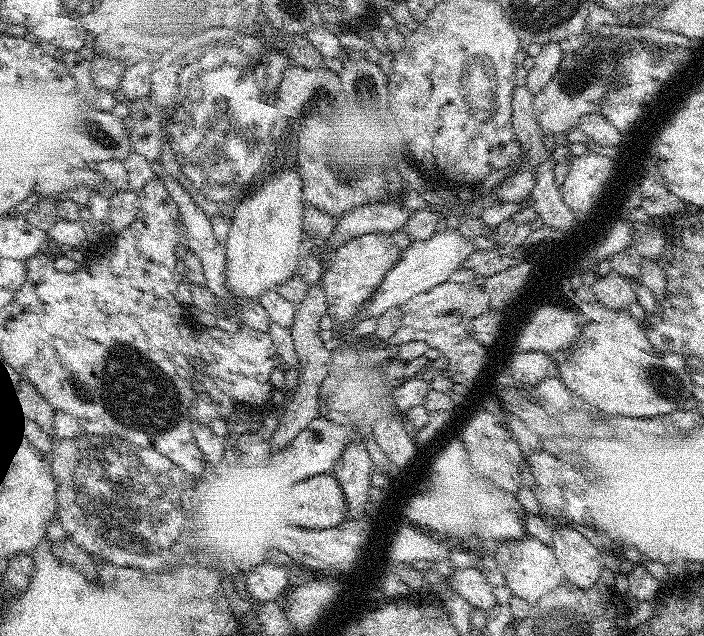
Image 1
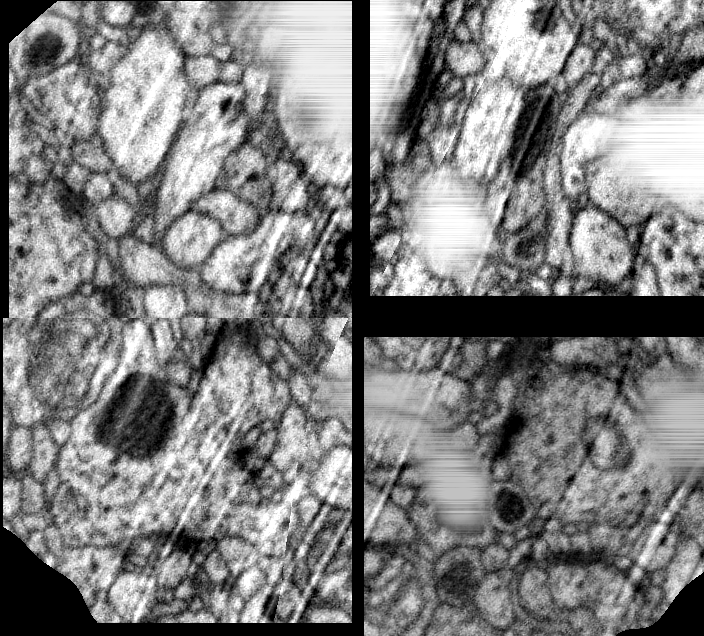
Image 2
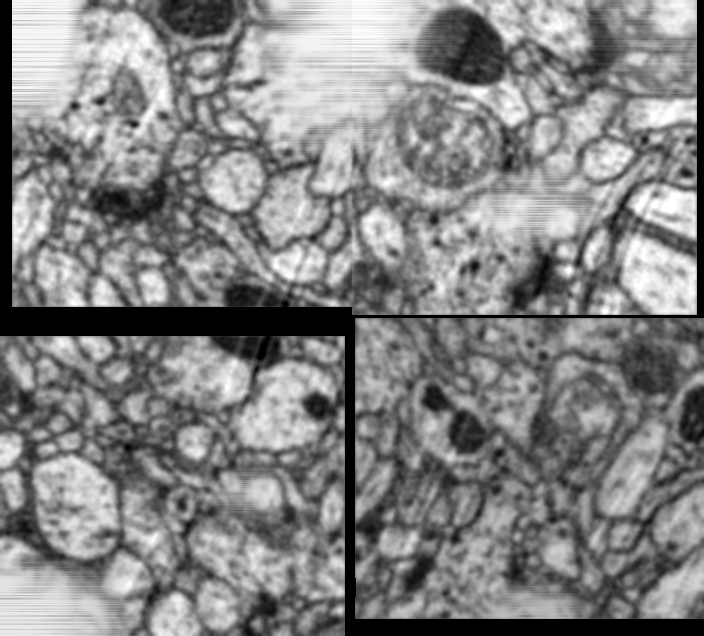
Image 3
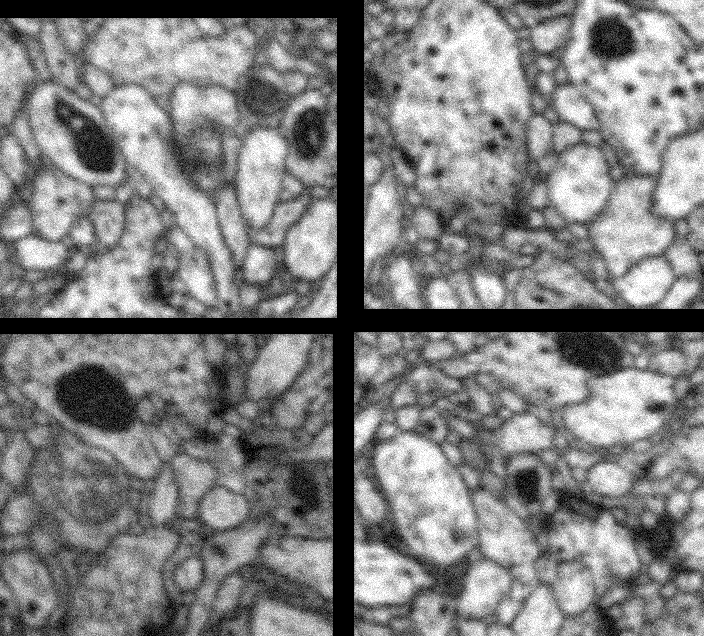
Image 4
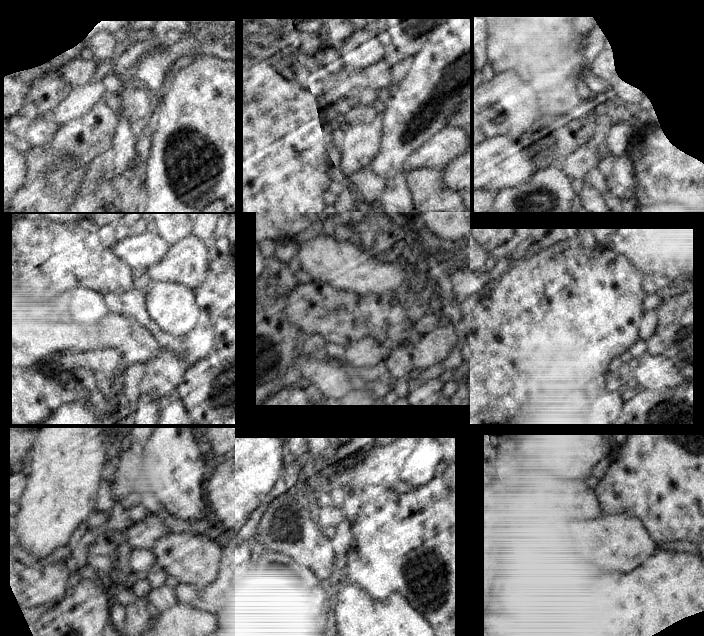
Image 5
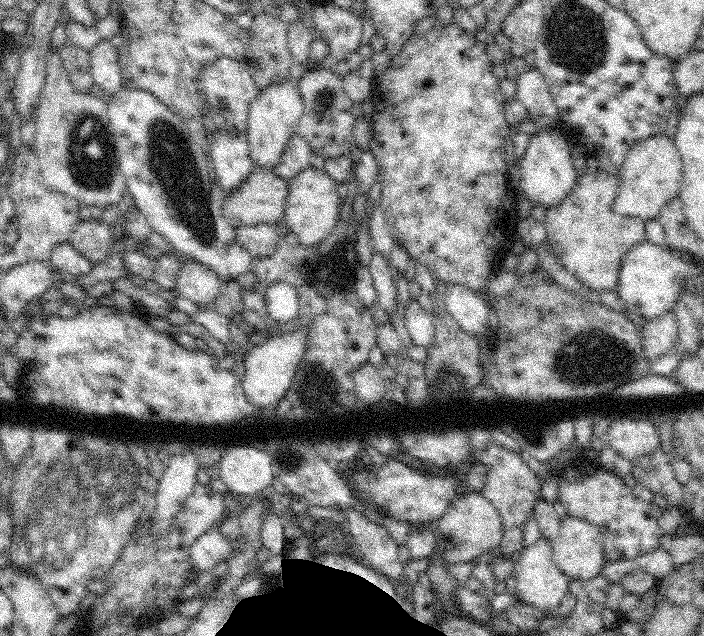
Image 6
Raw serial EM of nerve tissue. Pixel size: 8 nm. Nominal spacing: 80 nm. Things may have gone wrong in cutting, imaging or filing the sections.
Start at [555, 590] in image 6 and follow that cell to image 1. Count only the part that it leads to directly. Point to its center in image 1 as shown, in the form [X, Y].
[534, 567]

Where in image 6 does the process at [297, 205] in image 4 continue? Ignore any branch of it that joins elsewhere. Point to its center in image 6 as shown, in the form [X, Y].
[262, 198]

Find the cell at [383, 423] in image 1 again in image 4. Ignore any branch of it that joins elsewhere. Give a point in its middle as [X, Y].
[370, 503]

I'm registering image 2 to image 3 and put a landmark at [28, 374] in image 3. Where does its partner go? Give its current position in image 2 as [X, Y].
[379, 260]

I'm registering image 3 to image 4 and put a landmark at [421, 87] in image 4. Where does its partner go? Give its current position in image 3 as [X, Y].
[73, 98]

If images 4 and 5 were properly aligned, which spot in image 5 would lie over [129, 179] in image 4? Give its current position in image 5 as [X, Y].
[409, 52]

